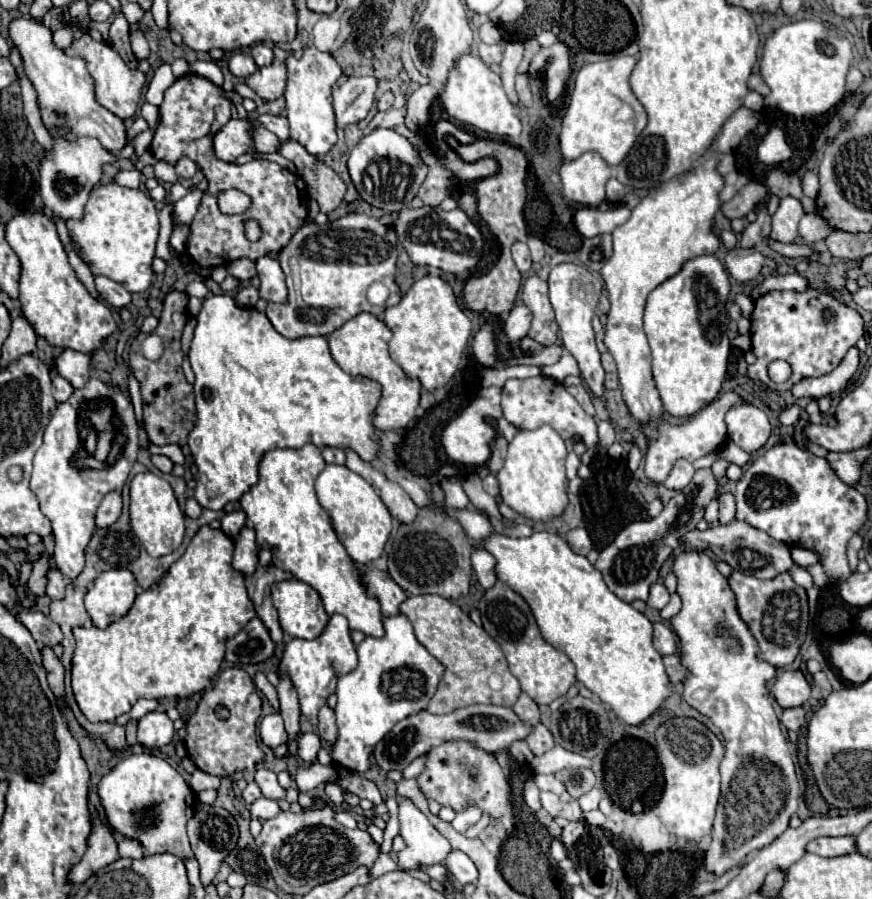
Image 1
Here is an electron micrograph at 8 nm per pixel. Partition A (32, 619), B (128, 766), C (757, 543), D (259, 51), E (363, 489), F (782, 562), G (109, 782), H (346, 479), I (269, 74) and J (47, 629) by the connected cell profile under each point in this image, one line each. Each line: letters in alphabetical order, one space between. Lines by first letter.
A J
B G
C F
D
E H
I

